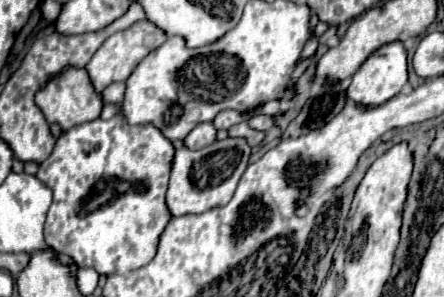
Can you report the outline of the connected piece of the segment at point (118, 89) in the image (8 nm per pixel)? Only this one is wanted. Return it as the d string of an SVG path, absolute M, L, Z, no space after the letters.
M112 83L112 85L102 93L102 99L104 99L106 103L122 103L124 93L126 93L126 85L124 85L124 83Z

